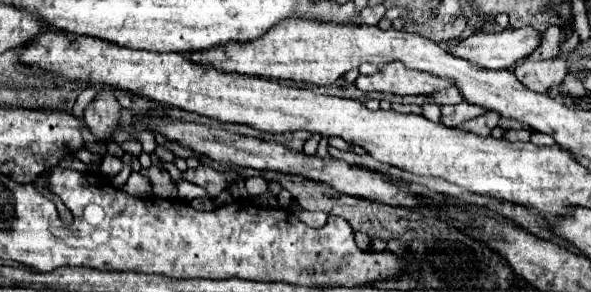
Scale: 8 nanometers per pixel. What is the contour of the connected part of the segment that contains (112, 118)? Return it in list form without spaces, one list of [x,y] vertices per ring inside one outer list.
[[[110,87],[102,89],[102,95],[88,105],[84,111],[84,121],[92,129],[92,135],[98,137],[98,141],[108,143],[112,139],[112,129],[118,125],[120,119],[120,105],[114,99],[114,93]]]

